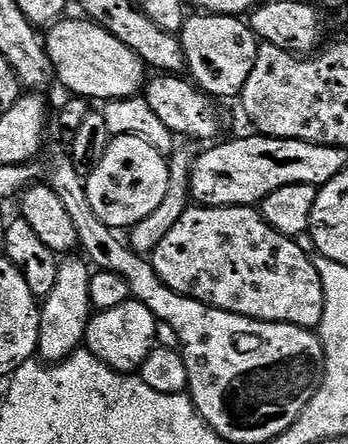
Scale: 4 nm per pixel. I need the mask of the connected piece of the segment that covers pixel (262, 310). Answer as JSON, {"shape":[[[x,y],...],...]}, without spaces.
{"shape":[[[202,206],[188,207],[185,214],[181,214],[181,222],[177,222],[177,226],[173,226],[173,230],[169,230],[169,234],[165,234],[165,238],[161,238],[161,246],[157,246],[154,252],[150,253],[149,259],[152,266],[157,270],[157,274],[161,278],[161,282],[165,282],[165,286],[169,286],[169,290],[177,290],[177,294],[193,298],[202,304],[208,304],[214,308],[220,308],[226,312],[232,312],[238,316],[247,316],[250,320],[264,320],[266,324],[292,324],[298,328],[318,329],[321,318],[323,317],[323,303],[325,301],[325,293],[321,286],[321,278],[319,277],[319,269],[316,261],[307,257],[305,249],[299,245],[294,239],[282,236],[281,233],[273,226],[269,226],[267,221],[263,219],[262,211],[256,210],[254,207],[249,208],[204,208]]]}

